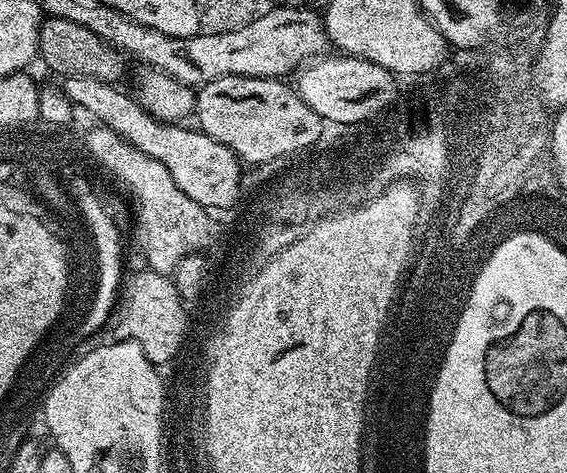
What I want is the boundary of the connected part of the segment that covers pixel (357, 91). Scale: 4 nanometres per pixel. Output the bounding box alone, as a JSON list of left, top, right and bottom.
[293,54,397,126]

